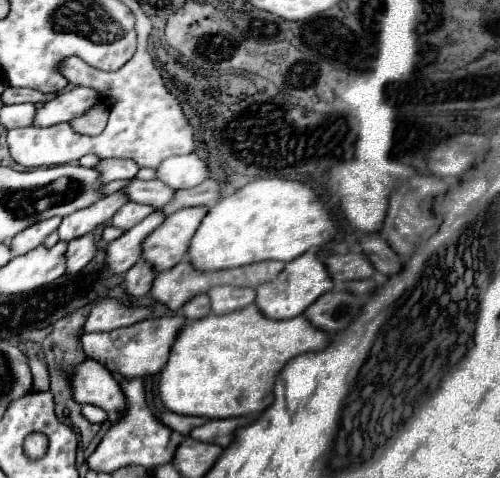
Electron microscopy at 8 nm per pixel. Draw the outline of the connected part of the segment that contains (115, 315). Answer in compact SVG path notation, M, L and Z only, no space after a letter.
M104 298L92 308L84 332L110 332L146 320L150 314L148 306L126 306L116 298Z

